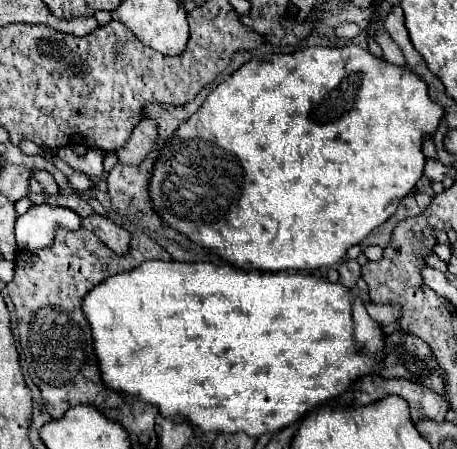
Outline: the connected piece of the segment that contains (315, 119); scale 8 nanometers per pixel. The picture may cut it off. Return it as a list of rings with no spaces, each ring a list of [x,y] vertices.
[[[315,46],[297,52],[271,53],[251,58],[207,96],[199,112],[185,120],[179,126],[177,134],[163,148],[149,184],[153,208],[169,226],[237,266],[251,264],[253,268],[265,272],[279,272],[287,268],[327,268],[337,264],[345,256],[345,252],[351,246],[359,244],[363,238],[367,238],[371,230],[387,222],[387,218],[395,212],[397,202],[413,192],[415,184],[423,176],[427,160],[423,154],[423,138],[431,136],[437,130],[437,124],[441,124],[441,106],[429,100],[429,90],[425,88],[425,82],[413,70],[409,70],[409,66],[395,66],[385,58],[379,60],[369,50],[363,50],[359,46]]]

